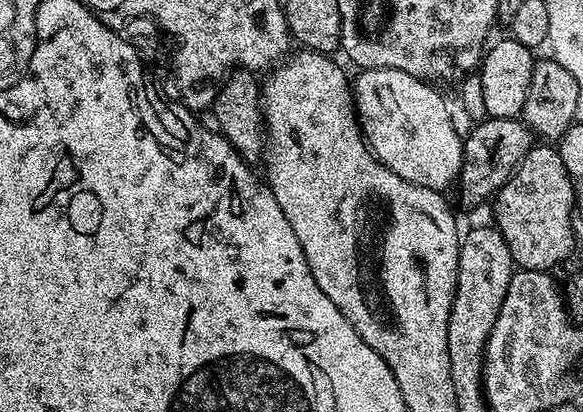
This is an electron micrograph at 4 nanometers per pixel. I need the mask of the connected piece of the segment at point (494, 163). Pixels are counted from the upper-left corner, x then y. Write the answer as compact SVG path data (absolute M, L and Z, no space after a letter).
M484 118L463 141L462 170L456 186L459 200L466 206L478 206L486 194L497 195L498 189L514 174L514 168L523 161L533 144L533 131L519 119Z

